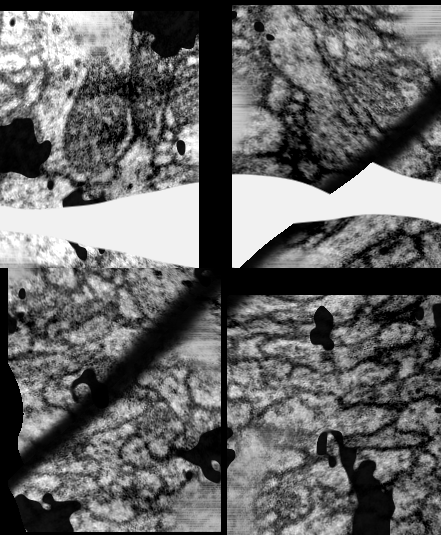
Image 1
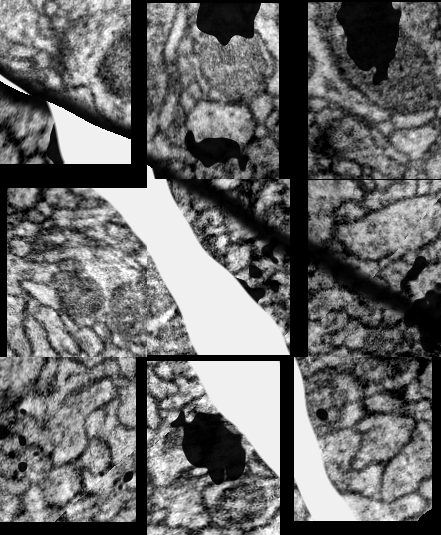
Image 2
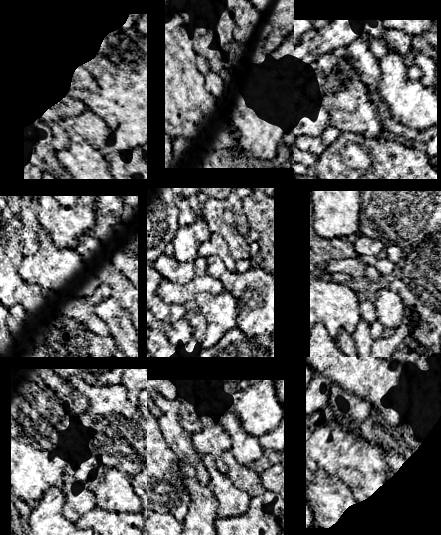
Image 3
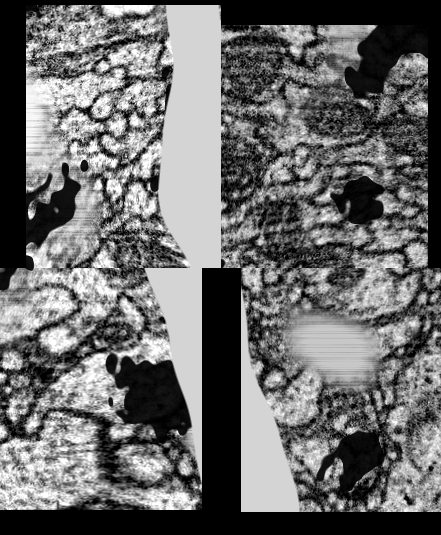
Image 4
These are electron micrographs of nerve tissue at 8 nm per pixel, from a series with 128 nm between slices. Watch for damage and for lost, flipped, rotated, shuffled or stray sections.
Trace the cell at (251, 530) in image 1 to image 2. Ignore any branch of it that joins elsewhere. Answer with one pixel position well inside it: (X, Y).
(179, 495)

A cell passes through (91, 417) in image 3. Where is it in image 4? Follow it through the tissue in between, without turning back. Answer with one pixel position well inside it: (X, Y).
(330, 118)

